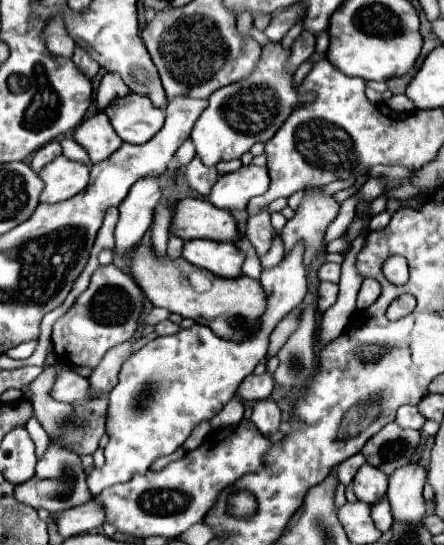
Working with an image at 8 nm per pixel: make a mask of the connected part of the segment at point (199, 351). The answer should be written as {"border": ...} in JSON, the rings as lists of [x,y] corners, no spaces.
{"border":[[[301,243],[287,253],[277,267],[261,273],[261,287],[267,291],[267,311],[263,311],[263,319],[259,319],[259,335],[235,343],[215,335],[207,325],[197,323],[175,335],[155,337],[123,363],[119,383],[109,393],[109,443],[105,447],[105,465],[99,469],[95,467],[87,475],[93,497],[107,487],[127,483],[133,473],[145,473],[157,457],[169,455],[181,447],[199,421],[211,419],[231,397],[235,397],[239,383],[251,375],[255,365],[265,357],[269,333],[305,299]]]}

